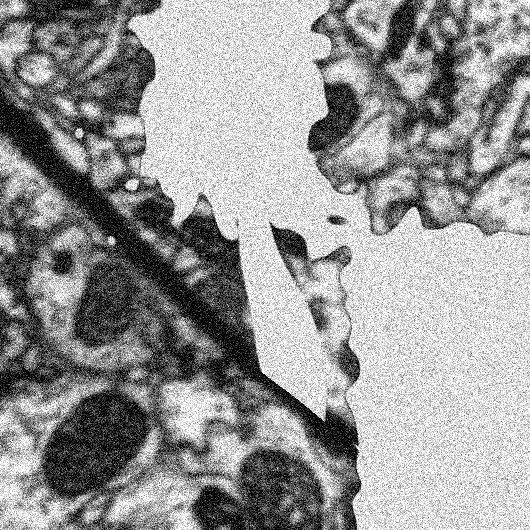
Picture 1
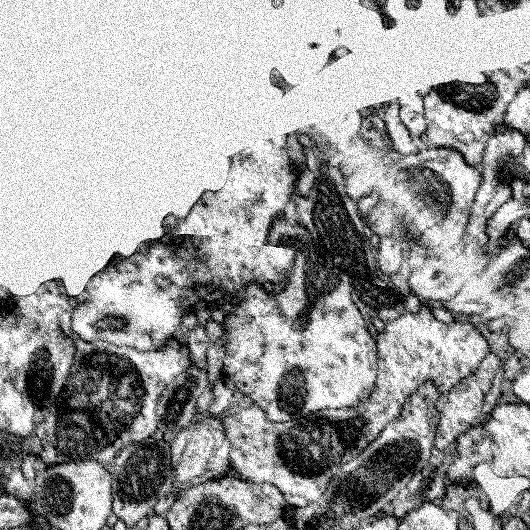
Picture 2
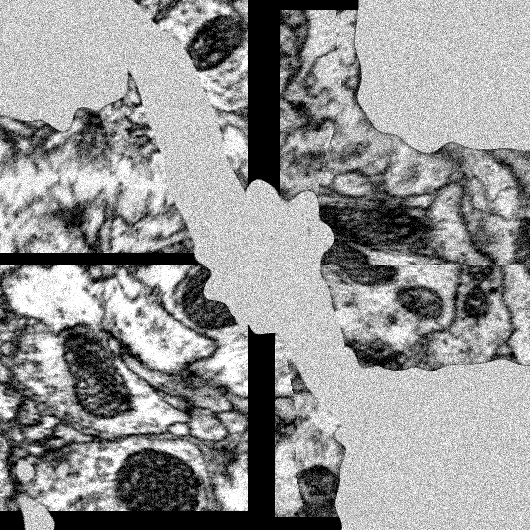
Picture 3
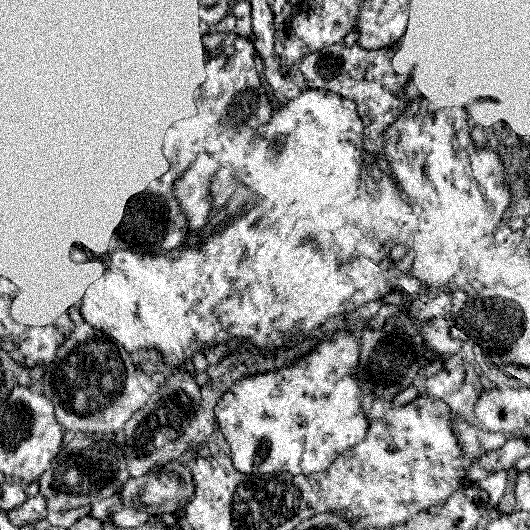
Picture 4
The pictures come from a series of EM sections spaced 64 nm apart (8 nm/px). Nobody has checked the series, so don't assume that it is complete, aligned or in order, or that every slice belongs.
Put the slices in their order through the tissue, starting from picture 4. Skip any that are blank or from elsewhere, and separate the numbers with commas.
4, 2, 1, 3

